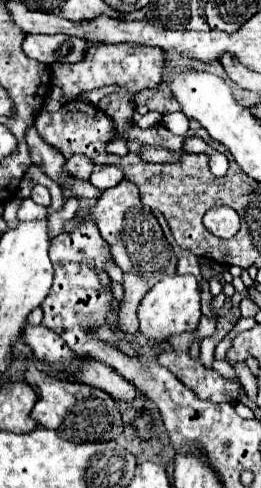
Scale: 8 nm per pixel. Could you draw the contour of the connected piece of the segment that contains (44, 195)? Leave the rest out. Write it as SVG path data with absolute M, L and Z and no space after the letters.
M34 185L34 187L32 187L32 199L34 199L38 205L44 205L44 207L50 205L50 193L48 193L48 189L42 187L42 185Z

